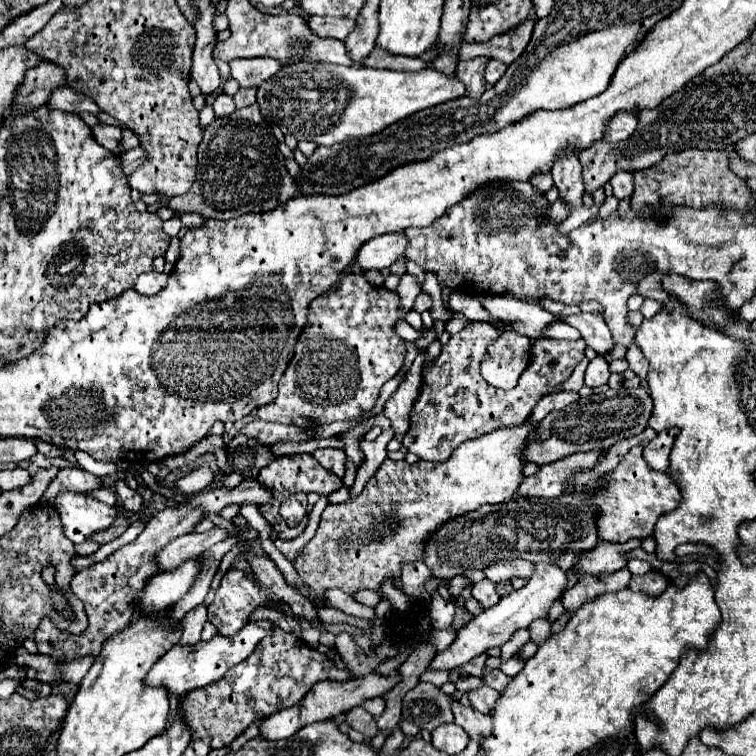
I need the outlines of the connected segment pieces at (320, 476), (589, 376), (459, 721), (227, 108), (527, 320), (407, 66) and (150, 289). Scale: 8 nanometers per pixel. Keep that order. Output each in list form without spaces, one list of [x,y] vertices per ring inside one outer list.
[[[296,453],[296,455],[276,457],[276,459],[272,459],[270,465],[266,465],[266,467],[260,471],[258,477],[260,477],[260,483],[272,487],[272,491],[274,491],[272,503],[260,505],[260,513],[266,517],[268,523],[274,525],[274,529],[278,531],[278,537],[280,537],[280,539],[294,539],[294,537],[298,537],[298,535],[306,529],[306,523],[308,523],[308,515],[304,517],[304,521],[300,521],[300,523],[298,523],[296,527],[292,527],[292,529],[284,523],[284,519],[282,519],[282,515],[280,515],[278,509],[280,509],[280,505],[282,505],[282,501],[284,501],[286,497],[290,497],[290,495],[294,495],[294,493],[306,493],[306,495],[308,495],[308,493],[318,493],[320,497],[324,497],[324,495],[330,495],[332,491],[336,491],[336,489],[342,487],[342,479],[336,477],[336,475],[332,475],[326,467],[322,467],[322,465],[312,457],[312,453]]]
[[[594,357],[590,363],[588,363],[588,369],[586,369],[586,385],[588,387],[600,387],[600,385],[606,385],[608,383],[608,377],[610,377],[610,365],[606,363],[604,357]]]
[[[460,701],[454,703],[452,709],[454,709],[456,725],[460,725],[474,741],[482,741],[482,739],[486,739],[484,735],[490,735],[490,731],[492,731],[490,715],[484,715],[470,705],[462,705]]]
[[[222,91],[216,93],[216,101],[214,101],[214,113],[216,115],[230,115],[236,109],[234,99]]]
[[[484,295],[482,305],[490,311],[490,315],[508,321],[514,331],[532,339],[542,337],[542,329],[556,321],[556,317],[544,311],[540,305],[522,303],[518,299],[504,299],[500,295]]]
[[[374,47],[372,55],[368,55],[368,61],[364,61],[366,67],[376,67],[376,69],[396,69],[396,71],[422,71],[428,67],[426,61],[420,57],[416,59],[404,59],[402,55],[388,55],[380,51],[380,47]]]
[[[150,271],[140,275],[140,279],[136,279],[136,291],[144,293],[144,295],[156,295],[160,293],[168,283],[168,275],[166,273],[158,273],[158,271]]]

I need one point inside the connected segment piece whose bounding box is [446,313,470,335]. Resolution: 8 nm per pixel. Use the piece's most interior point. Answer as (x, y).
(458, 322)

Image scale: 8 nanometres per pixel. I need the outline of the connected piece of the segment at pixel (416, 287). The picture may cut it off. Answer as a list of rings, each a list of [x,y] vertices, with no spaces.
[[[404,273],[404,275],[400,277],[400,285],[398,285],[398,291],[396,291],[396,293],[400,295],[402,309],[408,311],[408,309],[412,309],[416,297],[422,293],[422,289],[420,289],[420,283],[418,283],[418,279],[416,279],[414,275]]]

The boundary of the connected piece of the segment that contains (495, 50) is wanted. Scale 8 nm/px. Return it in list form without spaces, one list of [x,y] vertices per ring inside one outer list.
[[[532,13],[532,19],[528,19],[528,23],[520,27],[520,31],[512,31],[512,35],[498,35],[486,43],[466,43],[464,41],[460,47],[460,59],[492,57],[492,59],[498,59],[510,65],[514,59],[520,57],[520,53],[528,45],[534,21],[536,21],[536,13]]]

